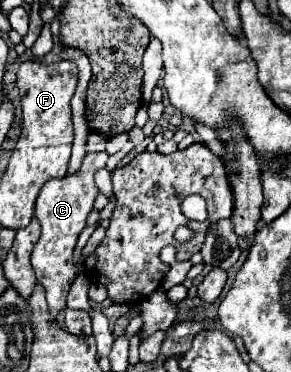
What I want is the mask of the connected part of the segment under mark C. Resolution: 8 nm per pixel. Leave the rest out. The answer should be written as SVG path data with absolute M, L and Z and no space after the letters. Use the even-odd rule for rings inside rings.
M108 152L86 154L78 174L60 180L48 180L36 200L36 218L42 226L42 234L32 252L32 268L36 272L38 282L44 286L50 320L56 320L58 312L66 308L68 290L76 280L76 276L82 272L82 268L76 266L74 262L74 248L80 232L86 226L86 218L90 210L94 208L94 200L98 196L98 188L94 184L94 172L104 168L106 160L108 160Z

